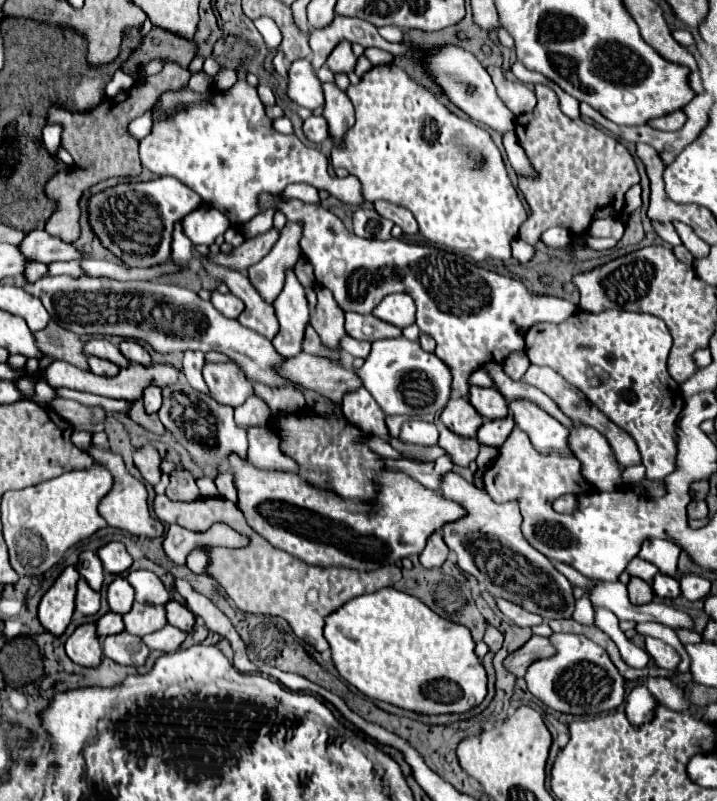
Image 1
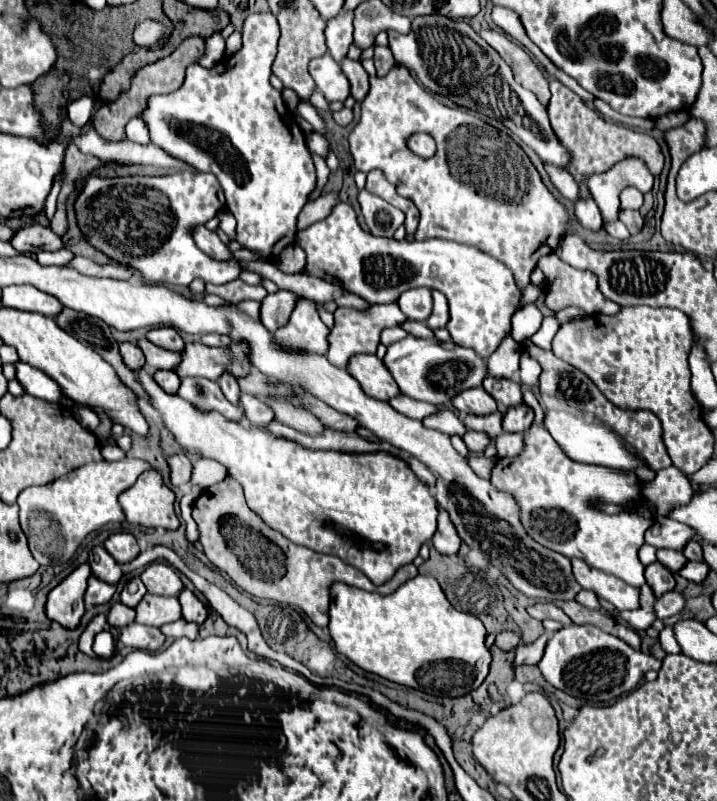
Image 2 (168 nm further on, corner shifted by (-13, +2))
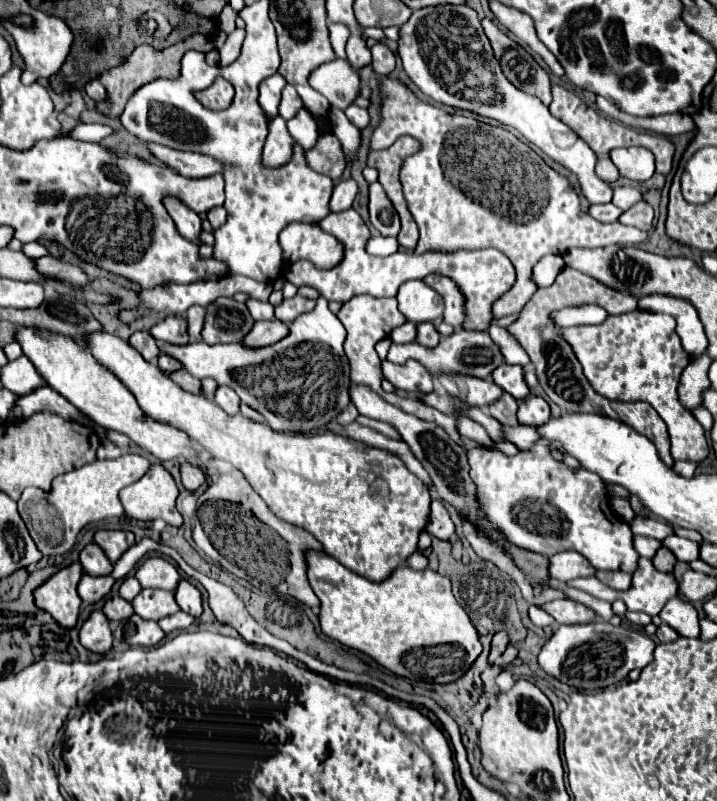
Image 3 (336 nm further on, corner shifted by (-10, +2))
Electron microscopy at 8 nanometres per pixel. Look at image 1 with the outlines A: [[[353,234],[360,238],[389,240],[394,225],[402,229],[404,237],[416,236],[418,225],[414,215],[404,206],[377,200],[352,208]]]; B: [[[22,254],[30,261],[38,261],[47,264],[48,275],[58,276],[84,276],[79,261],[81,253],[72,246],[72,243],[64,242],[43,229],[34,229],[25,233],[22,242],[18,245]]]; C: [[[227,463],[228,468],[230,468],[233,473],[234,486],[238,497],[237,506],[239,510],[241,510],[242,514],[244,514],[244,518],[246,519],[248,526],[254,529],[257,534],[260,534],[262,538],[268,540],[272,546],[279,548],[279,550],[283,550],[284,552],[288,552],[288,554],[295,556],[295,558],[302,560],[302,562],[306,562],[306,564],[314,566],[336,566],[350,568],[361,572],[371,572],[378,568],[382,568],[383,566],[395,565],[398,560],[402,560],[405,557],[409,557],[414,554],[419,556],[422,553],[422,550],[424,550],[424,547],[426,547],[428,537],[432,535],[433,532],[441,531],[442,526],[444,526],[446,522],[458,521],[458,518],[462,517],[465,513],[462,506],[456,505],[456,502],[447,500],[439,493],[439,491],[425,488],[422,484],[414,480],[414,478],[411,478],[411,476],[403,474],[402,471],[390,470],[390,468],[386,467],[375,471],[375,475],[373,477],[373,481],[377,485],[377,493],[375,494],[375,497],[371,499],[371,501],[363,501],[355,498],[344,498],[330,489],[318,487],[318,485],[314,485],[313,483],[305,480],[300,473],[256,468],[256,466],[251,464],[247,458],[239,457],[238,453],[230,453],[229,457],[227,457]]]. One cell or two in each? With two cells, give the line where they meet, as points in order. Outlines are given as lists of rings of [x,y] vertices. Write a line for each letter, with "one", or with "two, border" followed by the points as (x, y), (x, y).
A: two, border (371, 203), (376, 211), (387, 217), (394, 224)
B: two, border (78, 261), (75, 259), (58, 260), (52, 261), (47, 265)
C: one

